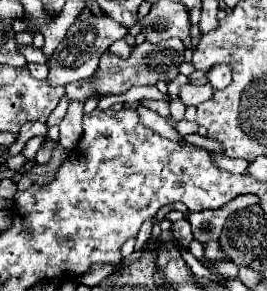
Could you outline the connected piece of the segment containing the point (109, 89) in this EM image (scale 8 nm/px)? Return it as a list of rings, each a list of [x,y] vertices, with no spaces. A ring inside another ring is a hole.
[[[170,38],[158,44],[142,42],[136,48],[132,48],[132,54],[128,60],[118,58],[116,54],[102,54],[96,80],[82,80],[82,82],[70,82],[66,84],[66,96],[68,100],[86,100],[90,96],[108,96],[108,94],[124,94],[130,86],[134,84],[156,84],[160,78],[162,80],[172,80],[178,74],[178,62],[184,60],[184,44],[180,38]]]

